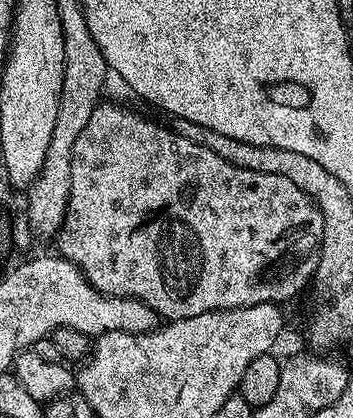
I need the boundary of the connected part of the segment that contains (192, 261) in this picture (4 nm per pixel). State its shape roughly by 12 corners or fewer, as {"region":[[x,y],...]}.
{"region":[[117,103],[60,258],[162,320],[284,304],[323,213]]}

